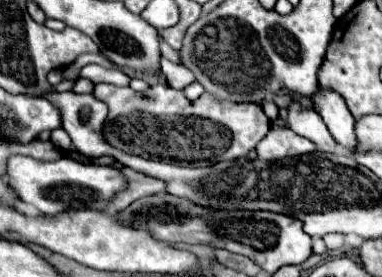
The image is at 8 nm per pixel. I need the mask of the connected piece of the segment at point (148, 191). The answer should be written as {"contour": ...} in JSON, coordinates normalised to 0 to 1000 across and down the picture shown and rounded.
{"contour":[[[317,603],[317,617],[327,617],[327,639],[338,646],[338,675],[306,704],[301,740],[317,762],[317,747],[338,747],[338,733],[348,733],[348,718],[369,718],[385,704],[406,704],[432,690],[437,661],[427,646],[406,646],[395,632],[374,632],[364,617],[348,617],[338,603]]]}

